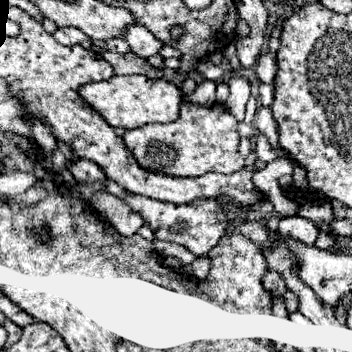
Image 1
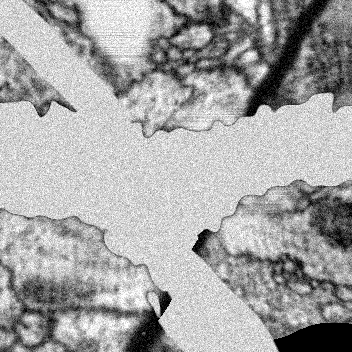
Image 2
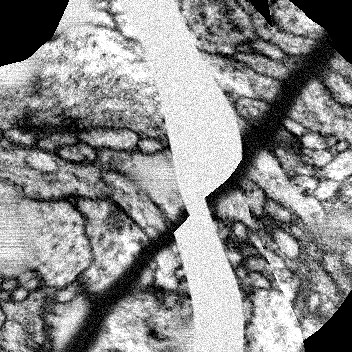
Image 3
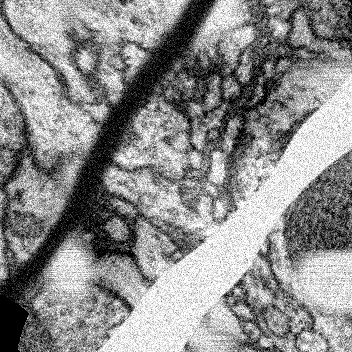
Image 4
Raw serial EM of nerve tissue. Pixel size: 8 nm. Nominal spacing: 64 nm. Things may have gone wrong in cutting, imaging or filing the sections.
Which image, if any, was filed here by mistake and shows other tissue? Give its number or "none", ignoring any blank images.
none

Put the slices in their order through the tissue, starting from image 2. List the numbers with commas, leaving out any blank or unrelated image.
2, 4, 1, 3

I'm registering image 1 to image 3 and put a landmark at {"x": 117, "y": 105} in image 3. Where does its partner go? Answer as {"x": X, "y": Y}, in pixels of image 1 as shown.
{"x": 96, "y": 243}

